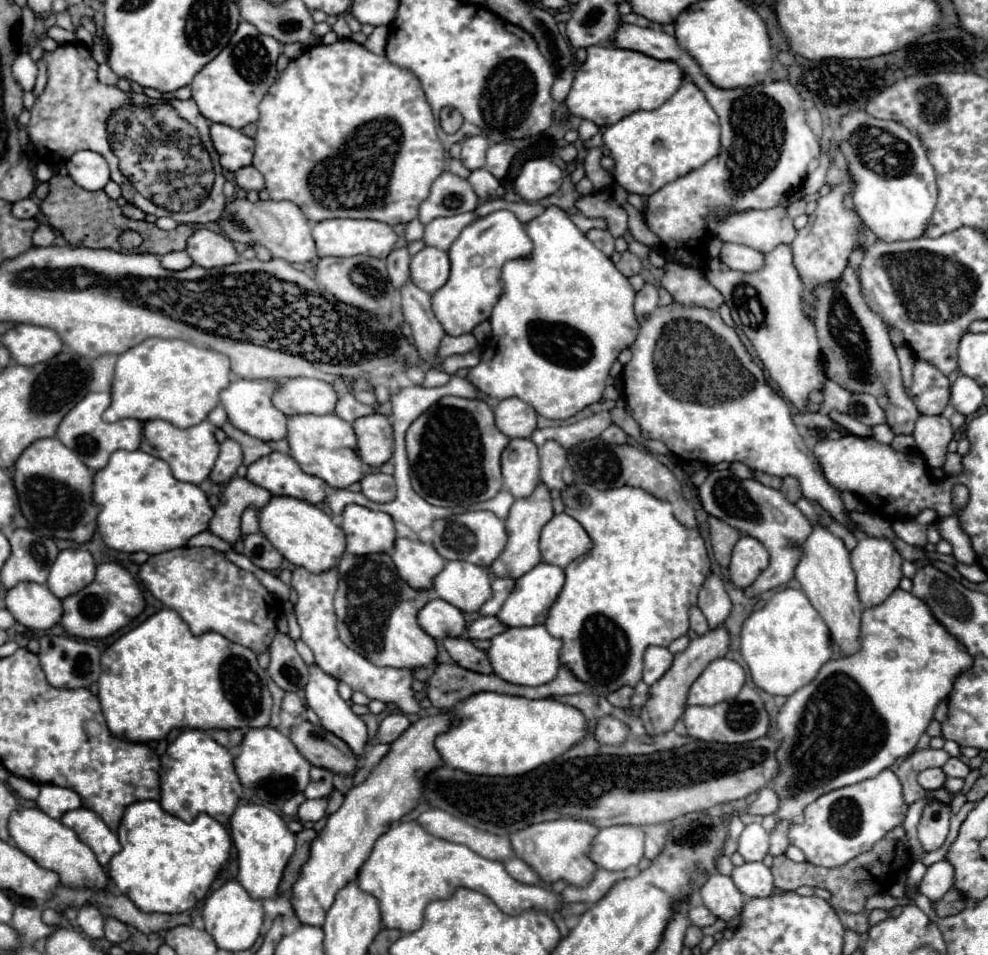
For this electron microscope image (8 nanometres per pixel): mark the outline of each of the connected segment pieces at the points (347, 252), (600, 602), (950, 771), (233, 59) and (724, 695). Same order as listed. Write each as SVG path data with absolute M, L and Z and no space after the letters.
M327 219L313 225L313 239L317 243L317 255L333 255L333 257L353 257L353 255L369 255L377 259L385 259L397 243L397 233L381 221L373 219Z
M577 483L577 485L569 485L563 489L561 493L563 501L565 501L565 513L575 517L583 527L585 531L589 533L591 541L593 541L593 549L573 562L569 563L565 567L565 585L563 585L563 591L559 593L555 605L551 607L549 615L547 615L547 621L545 621L545 627L547 631L561 639L563 641L563 649L561 649L561 665L567 667L579 681L583 681L585 685L589 685L595 693L599 695L609 695L617 689L621 689L623 685L631 685L635 687L639 681L641 681L641 671L643 671L643 655L645 655L645 649L651 647L651 645L661 645L661 647L669 647L675 639L683 637L689 633L689 609L697 605L697 593L703 585L703 581L707 579L709 571L711 571L711 565L709 565L709 557L707 557L707 549L705 549L705 543L699 535L699 529L687 529L683 527L675 517L673 517L673 509L669 503L661 501L661 499L655 499L653 495L649 495L647 491L641 491L637 487L619 487L619 489L607 489L607 491L599 491L595 487L589 487L587 483Z
M951 757L951 759L943 765L943 771L945 771L949 777L961 777L961 779L965 779L967 773L969 773L969 767L963 763L963 759Z
M241 21L227 47L211 63L207 63L191 83L193 99L201 115L211 123L223 123L233 129L243 129L245 125L257 121L257 105L277 79L275 63L281 55L281 47L283 45L277 39L261 35L257 27Z
M715 659L691 685L687 705L717 705L735 699L745 685L745 671L737 661Z

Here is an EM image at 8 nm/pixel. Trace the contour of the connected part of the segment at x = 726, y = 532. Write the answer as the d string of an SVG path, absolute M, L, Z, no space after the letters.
M709 517L709 527L711 527L713 555L721 567L729 567L733 547L737 543L737 539L741 537L741 533L737 529L729 527L727 523L721 523L719 519L713 519L713 517Z

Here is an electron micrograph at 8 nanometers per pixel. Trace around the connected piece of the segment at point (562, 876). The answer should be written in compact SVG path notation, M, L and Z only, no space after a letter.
M557 819L557 821L545 821L537 823L533 827L525 827L511 835L511 843L515 849L515 855L523 859L531 869L545 881L567 881L573 887L587 887L593 881L593 875L597 871L597 863L587 859L591 851L591 843L597 837L597 827L587 821L575 821L575 819Z

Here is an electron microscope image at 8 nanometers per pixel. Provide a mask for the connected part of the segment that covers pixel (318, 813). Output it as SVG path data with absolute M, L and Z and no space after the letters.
M323 797L323 799L307 799L299 805L299 813L297 813L297 819L301 823L315 823L319 819L325 817L325 809L327 809L327 801L329 797Z

